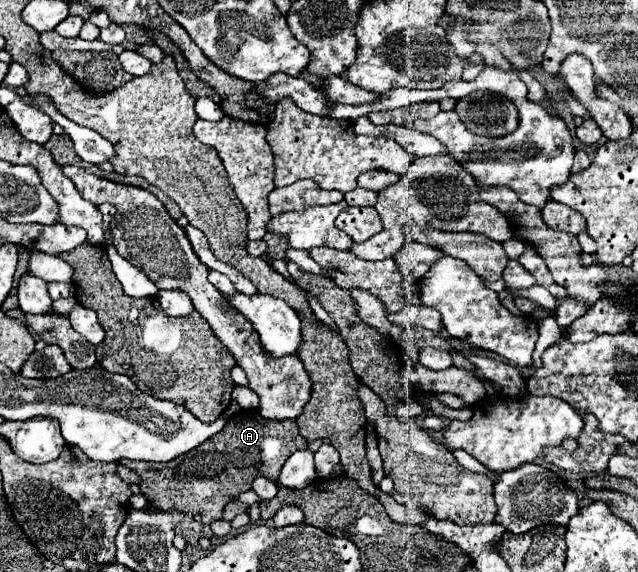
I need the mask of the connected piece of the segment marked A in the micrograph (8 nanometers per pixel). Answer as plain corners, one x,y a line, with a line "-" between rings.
243,410
229,418
219,434
205,440
193,452
177,456
171,464
135,460
123,460
121,464
137,472
141,494
145,494
151,506
183,510
189,516
199,516
203,524
211,524
221,518
227,502
237,500
241,492
251,488
257,476
277,480
285,460
299,448
307,448
307,442
299,436
295,420
265,420
257,410

